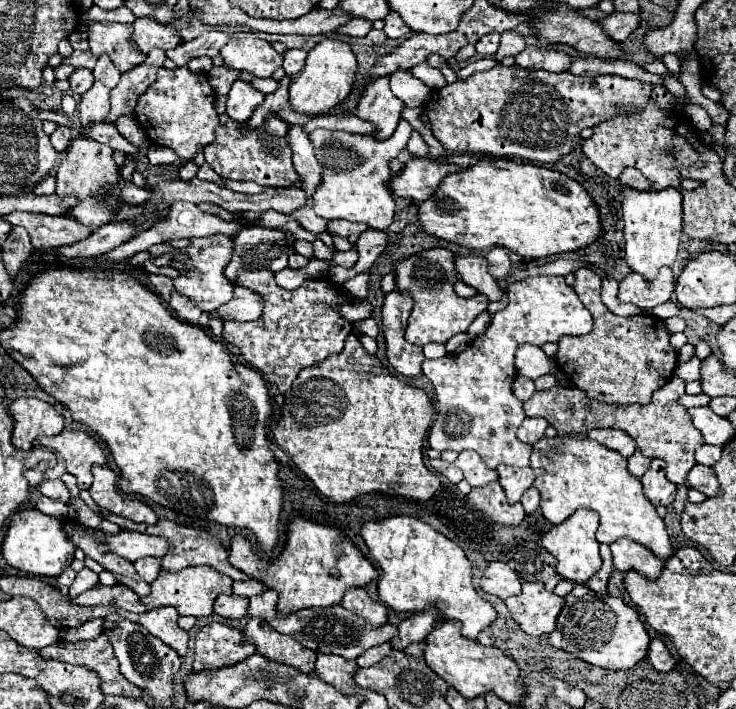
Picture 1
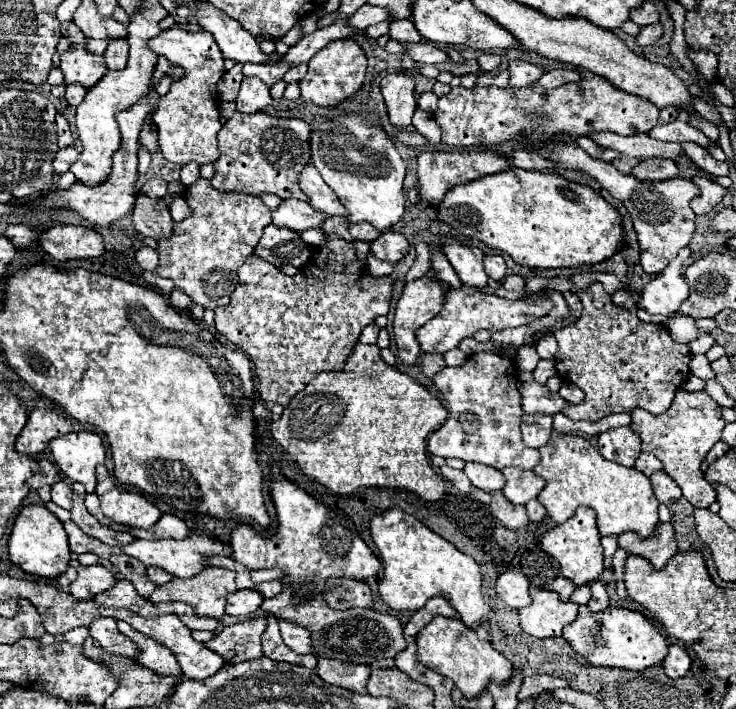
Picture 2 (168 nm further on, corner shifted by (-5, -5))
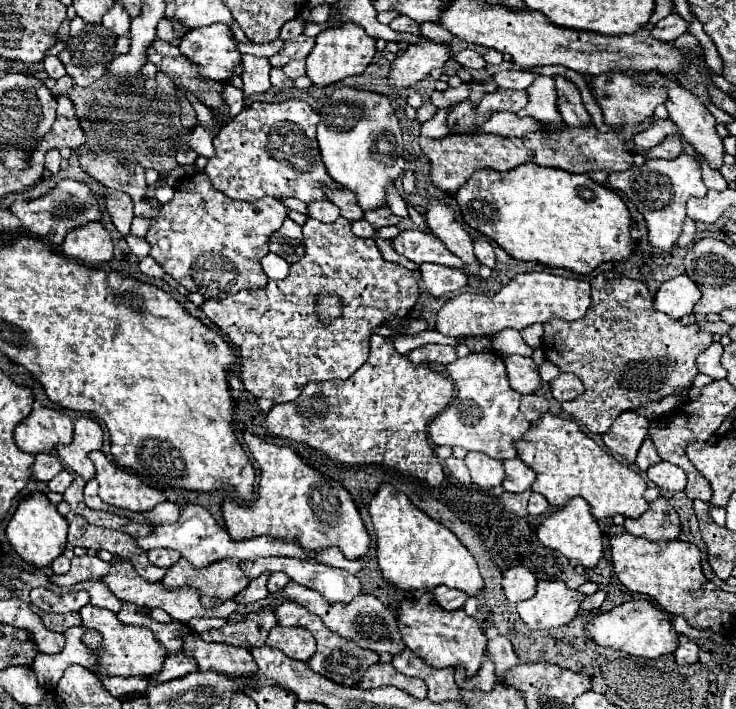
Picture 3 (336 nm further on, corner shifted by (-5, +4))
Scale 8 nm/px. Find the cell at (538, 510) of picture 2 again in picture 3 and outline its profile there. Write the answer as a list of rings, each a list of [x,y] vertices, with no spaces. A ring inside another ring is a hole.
[[[531,493],[531,499],[529,499],[529,515],[541,515],[543,511],[547,511],[549,503],[547,499],[543,499],[539,493]]]

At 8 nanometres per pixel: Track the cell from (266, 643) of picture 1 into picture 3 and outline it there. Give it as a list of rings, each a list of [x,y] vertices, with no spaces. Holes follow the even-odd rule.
[[[273,627],[265,641],[269,647],[283,651],[291,659],[309,661],[315,653],[315,639],[309,631],[299,627]]]

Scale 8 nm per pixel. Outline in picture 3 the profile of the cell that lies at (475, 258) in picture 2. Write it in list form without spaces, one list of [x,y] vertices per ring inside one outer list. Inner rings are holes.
[[[429,201],[425,207],[425,221],[433,235],[437,235],[445,247],[457,255],[463,263],[475,263],[477,257],[473,253],[473,237],[455,221],[455,215],[449,207],[439,201]]]

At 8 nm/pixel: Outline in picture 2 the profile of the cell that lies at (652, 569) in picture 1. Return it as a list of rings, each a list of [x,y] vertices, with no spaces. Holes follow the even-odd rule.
[[[659,522],[657,532],[649,538],[641,538],[633,532],[623,532],[619,536],[619,546],[627,550],[627,554],[637,554],[647,558],[655,568],[663,568],[671,556],[677,554],[677,540],[671,522]]]

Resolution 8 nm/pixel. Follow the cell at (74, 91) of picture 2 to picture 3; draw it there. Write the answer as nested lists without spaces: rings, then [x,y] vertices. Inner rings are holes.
[[[63,75],[59,81],[57,81],[57,85],[51,89],[51,93],[55,95],[55,97],[59,97],[59,95],[65,95],[65,93],[69,93],[69,89],[73,87],[73,79],[69,77],[69,75]]]

